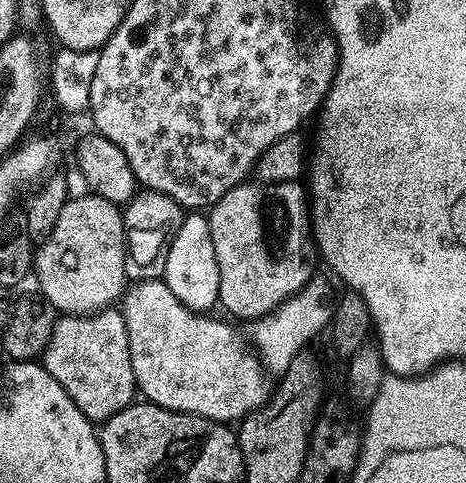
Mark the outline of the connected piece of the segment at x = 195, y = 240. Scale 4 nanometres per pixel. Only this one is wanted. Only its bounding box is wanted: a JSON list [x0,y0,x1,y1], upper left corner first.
[164,213,221,313]

